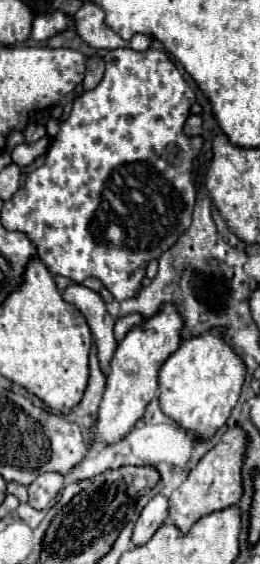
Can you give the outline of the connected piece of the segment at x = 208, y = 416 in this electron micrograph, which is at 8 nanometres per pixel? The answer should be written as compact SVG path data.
M210 330L198 338L190 338L180 342L180 348L164 362L164 366L160 368L160 410L172 418L178 426L182 426L184 430L190 430L196 440L208 440L216 434L218 428L222 428L234 408L234 404L238 402L242 384L244 384L244 362L232 352L232 348L228 344L224 344L220 330Z

